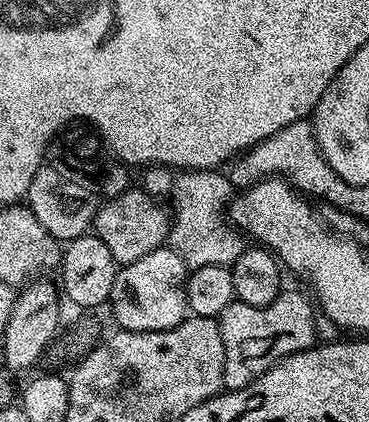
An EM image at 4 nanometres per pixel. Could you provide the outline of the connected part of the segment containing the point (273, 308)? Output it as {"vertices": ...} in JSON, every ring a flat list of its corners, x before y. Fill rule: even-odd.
{"vertices":[[285,289,282,290,279,297,275,297,275,301,271,301,271,305,266,307,256,307,234,301,231,305,227,305,227,309,223,309,219,322,223,337,223,381,228,390,238,391,251,385,251,381,255,381,260,375,267,373,267,369,280,359,285,359,289,355,314,346,315,340,318,338,317,319,314,304,310,300,309,303,299,292]]}

